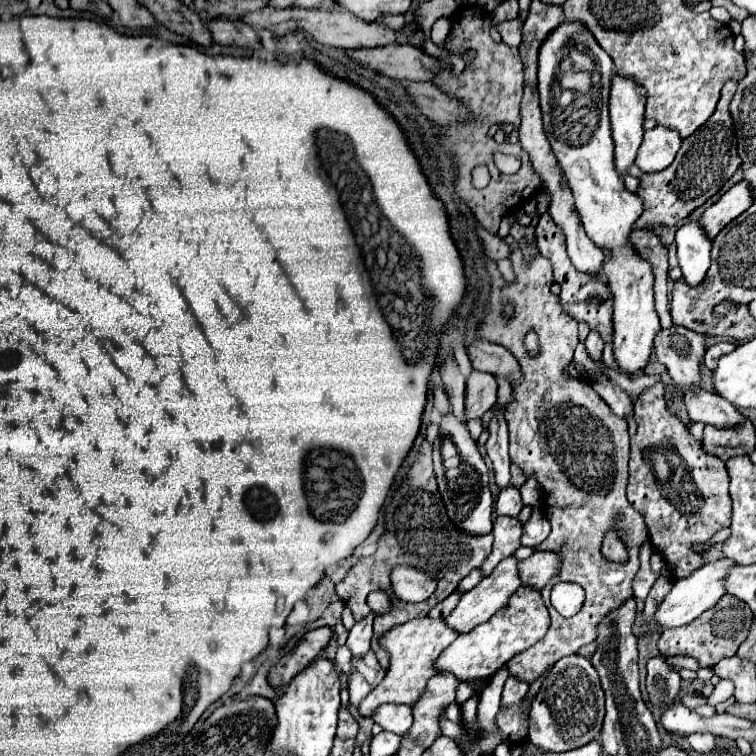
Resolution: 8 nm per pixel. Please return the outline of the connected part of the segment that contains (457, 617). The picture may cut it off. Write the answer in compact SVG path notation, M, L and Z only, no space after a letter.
M509 557L509 559L503 559L495 571L481 579L481 583L477 587L473 587L469 593L461 595L457 607L451 611L451 615L447 615L443 621L447 627L451 627L453 631L457 631L459 635L463 633L469 633L473 627L477 627L479 623L485 623L491 615L495 615L503 605L505 601L509 601L509 597L519 589L521 585L521 579L519 579L519 571L517 571L517 559L515 557Z

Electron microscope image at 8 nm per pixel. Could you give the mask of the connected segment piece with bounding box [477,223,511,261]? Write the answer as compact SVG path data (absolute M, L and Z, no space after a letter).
M477 223L477 237L481 239L483 251L485 251L485 255L487 255L489 259L499 261L499 259L505 259L505 257L511 255L509 245L507 245L503 239L499 239L497 235L491 235L491 233L487 233L485 229L481 229L479 223Z

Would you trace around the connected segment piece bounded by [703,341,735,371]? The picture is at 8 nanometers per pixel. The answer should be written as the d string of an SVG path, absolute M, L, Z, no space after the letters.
M721 341L721 343L711 345L711 347L705 351L705 357L703 357L705 367L713 371L713 369L717 367L717 359L719 359L721 355L725 355L725 353L731 353L733 349L735 349L735 345L733 345L733 343L729 343L729 341Z

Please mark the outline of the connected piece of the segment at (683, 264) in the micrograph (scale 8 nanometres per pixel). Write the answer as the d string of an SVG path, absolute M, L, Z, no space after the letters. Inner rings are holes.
M687 223L677 231L677 251L683 281L687 285L703 283L711 265L711 241L699 223Z

